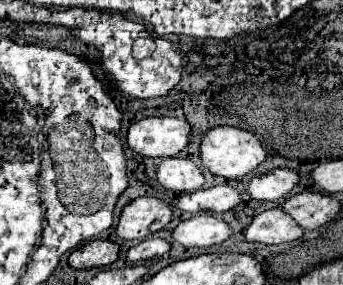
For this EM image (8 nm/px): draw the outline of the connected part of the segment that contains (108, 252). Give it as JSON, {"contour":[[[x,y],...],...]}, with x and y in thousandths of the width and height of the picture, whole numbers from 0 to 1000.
{"contour":[[[277,839],[254,860],[219,874],[201,895],[201,930],[213,944],[265,944],[265,937],[300,937],[324,930],[347,902],[347,860],[329,846]]]}

